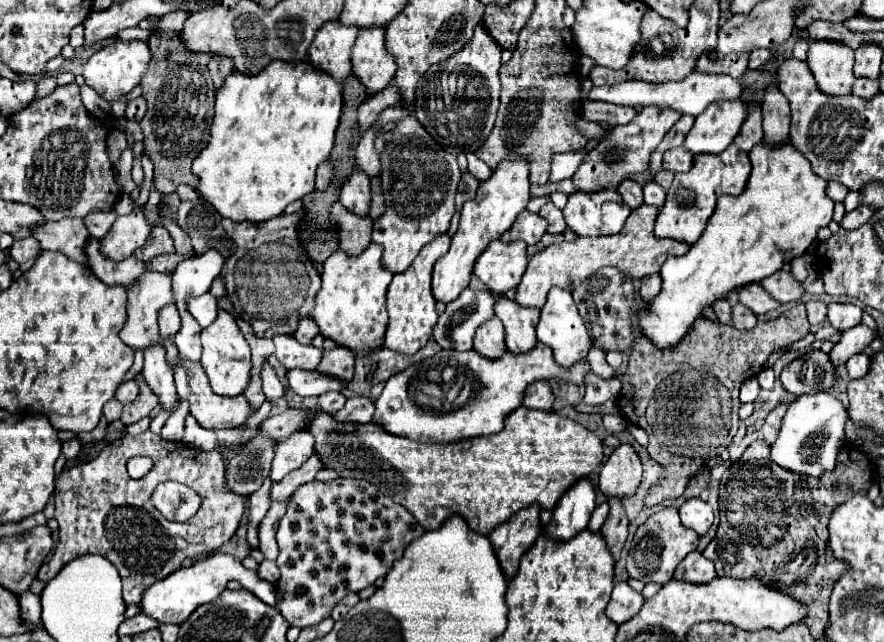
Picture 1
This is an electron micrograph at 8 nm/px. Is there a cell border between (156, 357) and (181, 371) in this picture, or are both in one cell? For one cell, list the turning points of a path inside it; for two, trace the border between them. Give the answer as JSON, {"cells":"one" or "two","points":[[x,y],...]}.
{"cells":"two","points":[[161,341],[163,347],[166,347],[167,350],[167,363],[170,363],[171,366],[171,371],[175,380],[175,387],[179,400]]}

